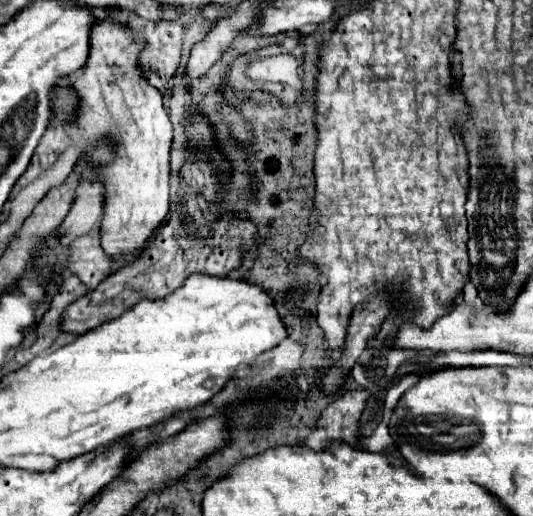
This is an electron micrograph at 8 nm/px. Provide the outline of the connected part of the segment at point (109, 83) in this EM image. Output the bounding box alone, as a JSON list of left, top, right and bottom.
[68,17,172,255]

